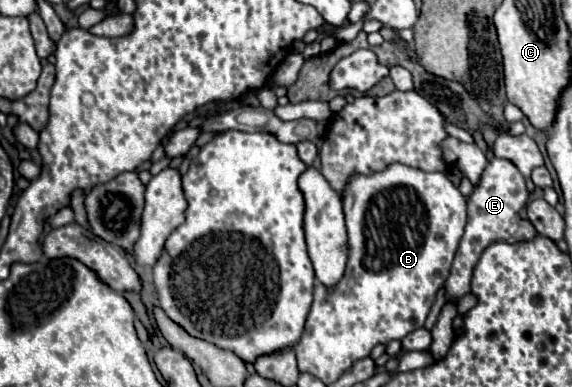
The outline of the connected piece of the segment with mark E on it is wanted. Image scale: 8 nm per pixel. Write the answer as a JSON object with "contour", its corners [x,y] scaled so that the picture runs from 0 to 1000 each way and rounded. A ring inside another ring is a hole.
{"contour":[[[858,408],[841,450],[837,475],[816,506],[820,563],[816,563],[813,605],[795,651],[788,708],[778,724],[778,780],[799,786],[799,775],[806,765],[823,755],[823,713],[827,713],[830,682],[837,677],[837,667],[851,636],[858,636],[862,625],[907,630],[907,625],[932,620],[939,610],[939,594],[932,589],[932,579],[925,568],[911,563],[911,553],[907,553],[911,537],[921,527],[921,512],[925,512],[925,501],[918,486],[918,460],[897,429],[897,419],[890,419],[883,408]]]}

